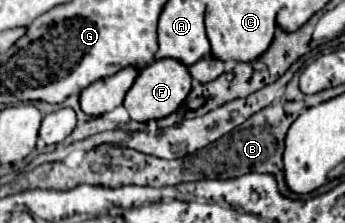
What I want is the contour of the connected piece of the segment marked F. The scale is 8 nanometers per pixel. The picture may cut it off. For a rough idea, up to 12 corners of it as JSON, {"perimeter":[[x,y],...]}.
{"perimeter":[[155,60],[123,106],[131,120],[173,114],[191,92],[187,66]]}

